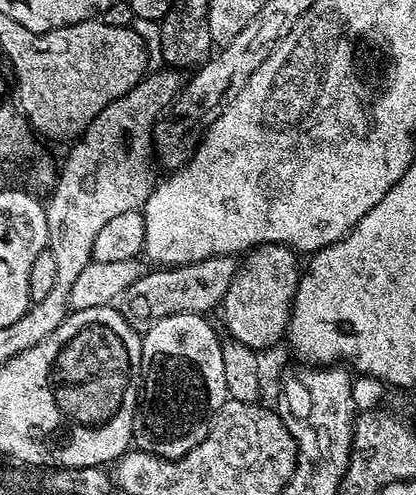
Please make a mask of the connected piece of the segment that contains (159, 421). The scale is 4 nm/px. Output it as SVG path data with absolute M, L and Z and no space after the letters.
M204 315L162 317L142 335L142 386L132 438L141 451L181 459L208 436L212 419L228 400L224 343Z

